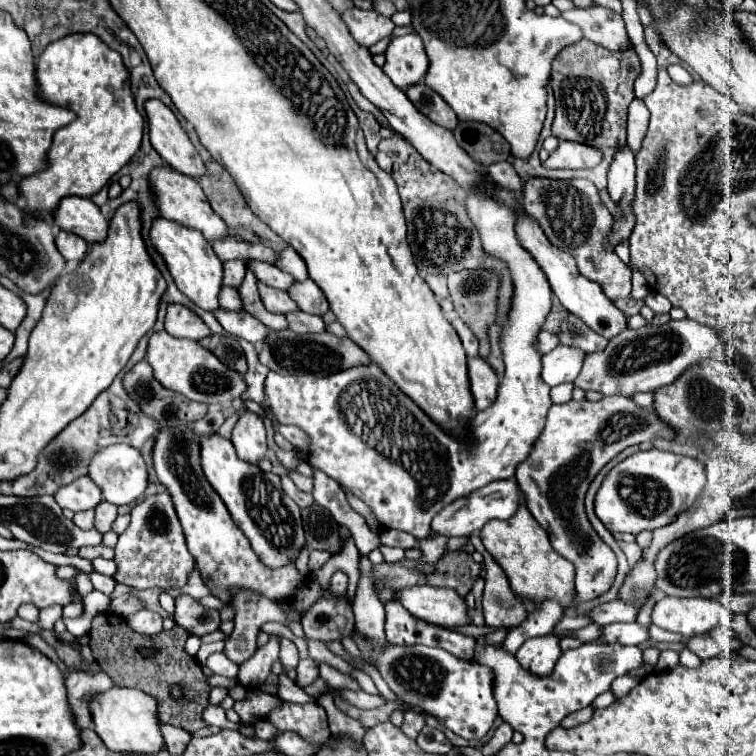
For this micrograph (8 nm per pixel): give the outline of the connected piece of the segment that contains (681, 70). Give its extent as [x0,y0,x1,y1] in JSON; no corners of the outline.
[667,65,693,85]

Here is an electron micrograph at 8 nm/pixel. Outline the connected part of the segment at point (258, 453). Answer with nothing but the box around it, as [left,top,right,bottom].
[231,411,267,465]

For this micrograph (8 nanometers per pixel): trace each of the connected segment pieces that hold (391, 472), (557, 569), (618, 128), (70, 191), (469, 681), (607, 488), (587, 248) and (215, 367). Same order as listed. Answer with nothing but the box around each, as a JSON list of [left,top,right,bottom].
[[265,187,553,539],[481,505,577,611],[551,39,641,149],[19,33,143,215],[379,645,497,741],[595,449,705,533],[523,177,631,301],[147,331,247,405]]

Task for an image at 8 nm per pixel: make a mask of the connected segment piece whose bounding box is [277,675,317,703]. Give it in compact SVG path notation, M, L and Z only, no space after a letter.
M279 675L279 691L277 695L285 701L291 701L291 703L315 703L317 697L313 695L307 695L305 691L301 691L287 675Z

